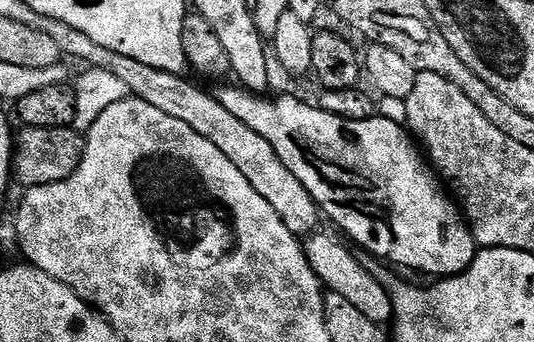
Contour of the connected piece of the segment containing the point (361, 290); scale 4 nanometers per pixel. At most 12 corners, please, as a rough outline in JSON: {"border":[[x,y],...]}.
{"border":[[314,233],[306,259],[326,291],[386,325],[394,306],[341,238]]}

